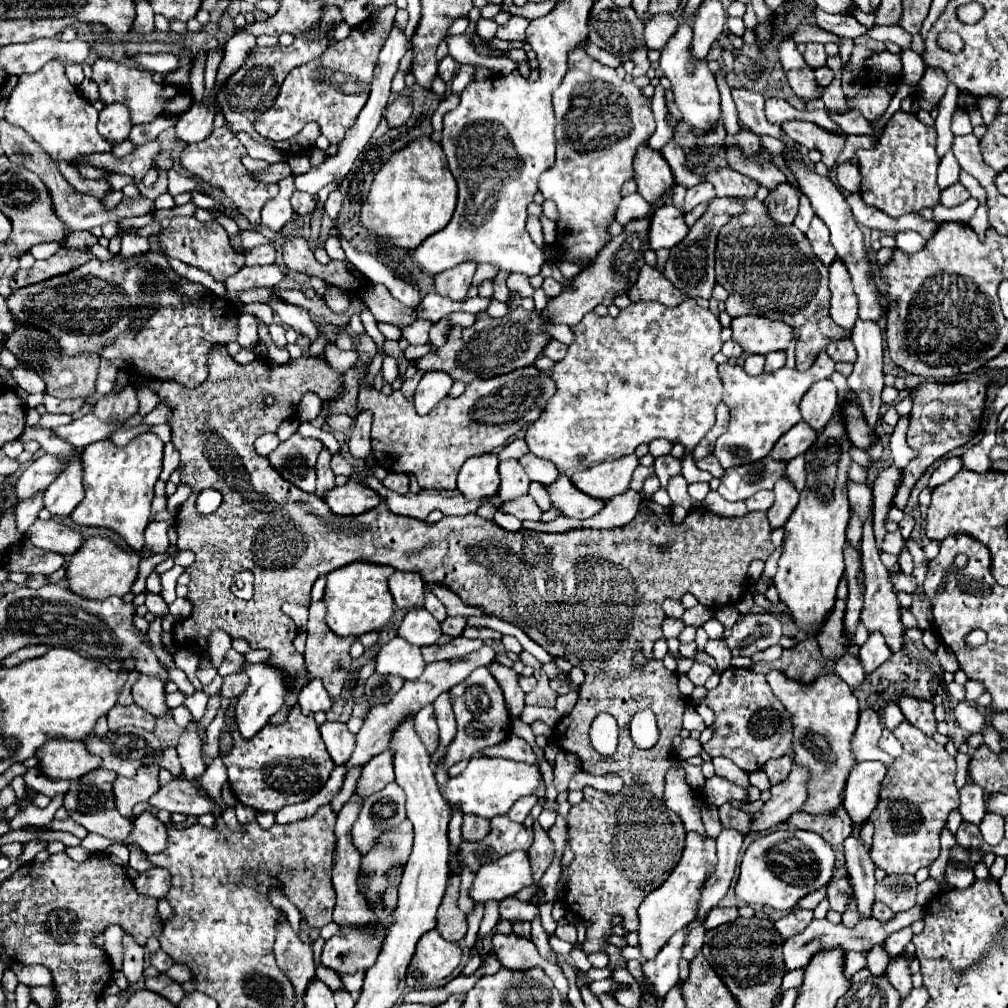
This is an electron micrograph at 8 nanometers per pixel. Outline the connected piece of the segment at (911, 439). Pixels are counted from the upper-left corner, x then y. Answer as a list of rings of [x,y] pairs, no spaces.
[[[969,379],[961,383],[937,383],[937,381],[921,381],[913,389],[913,409],[909,415],[909,429],[907,429],[907,443],[911,449],[917,449],[921,455],[913,459],[903,469],[903,483],[895,497],[895,507],[903,509],[907,505],[909,493],[913,485],[919,481],[919,477],[925,473],[925,469],[941,459],[945,453],[963,447],[969,439],[975,437],[979,431],[979,423],[983,417],[983,405],[985,405],[985,391],[987,391],[987,379]]]

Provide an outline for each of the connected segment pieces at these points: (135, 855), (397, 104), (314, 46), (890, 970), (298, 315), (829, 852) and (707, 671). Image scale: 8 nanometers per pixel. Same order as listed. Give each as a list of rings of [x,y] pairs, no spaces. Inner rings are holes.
[[[127,845],[129,851],[131,851],[131,859],[129,859],[129,869],[141,873],[141,871],[147,871],[149,867],[153,867],[147,859],[145,859],[145,853],[141,849],[137,849],[137,845]]]
[[[397,99],[393,101],[387,109],[385,109],[385,119],[387,119],[387,125],[393,129],[393,127],[401,127],[407,123],[407,119],[411,117],[411,101],[409,99]]]
[[[325,7],[325,9],[323,9],[321,27],[315,29],[315,31],[297,35],[295,41],[293,41],[293,45],[289,45],[289,47],[275,45],[275,47],[255,47],[255,49],[251,49],[251,51],[249,51],[249,57],[245,59],[245,65],[241,65],[241,69],[237,69],[237,73],[233,73],[233,77],[229,77],[229,81],[225,81],[225,87],[221,87],[221,91],[217,93],[217,107],[219,107],[219,111],[225,115],[227,125],[229,125],[233,131],[237,131],[237,133],[239,133],[239,131],[245,131],[245,133],[249,133],[255,141],[267,143],[267,145],[277,147],[277,149],[287,149],[289,153],[303,153],[303,151],[311,149],[311,147],[315,145],[315,139],[321,135],[317,123],[309,123],[309,125],[305,127],[305,131],[297,133],[297,137],[291,137],[289,141],[285,141],[285,143],[281,143],[281,145],[279,145],[279,141],[271,141],[271,139],[261,137],[261,135],[253,129],[253,123],[255,123],[255,119],[257,119],[261,113],[265,113],[265,111],[273,105],[273,101],[275,101],[275,97],[277,97],[277,93],[279,93],[279,89],[281,89],[285,77],[289,75],[289,71],[291,71],[293,67],[299,67],[299,65],[303,65],[303,63],[309,63],[309,61],[315,59],[315,57],[321,57],[321,53],[323,53],[325,47],[329,45],[329,41],[309,43],[309,41],[305,41],[305,37],[319,35],[319,33],[325,29],[325,25],[333,25],[333,27],[335,27],[337,23],[341,23],[341,11],[339,11],[339,9]]]
[[[897,955],[891,959],[887,967],[887,977],[891,985],[899,991],[901,997],[907,997],[911,991],[911,971],[909,971],[909,959],[905,955]]]
[[[273,295],[267,299],[267,303],[271,305],[273,313],[281,319],[281,323],[293,327],[295,331],[299,331],[301,335],[309,337],[311,341],[315,341],[319,337],[319,329],[315,323],[311,323],[311,317],[309,313],[303,309],[303,307],[297,307],[297,305],[291,305],[287,301],[283,301],[281,297]]]
[[[785,829],[755,839],[745,851],[735,893],[747,905],[769,905],[777,911],[797,907],[799,899],[825,887],[833,877],[835,853],[831,845],[813,831]]]
[[[693,663],[693,667],[687,673],[693,685],[705,685],[709,675],[713,675],[713,667],[709,667],[707,663]]]

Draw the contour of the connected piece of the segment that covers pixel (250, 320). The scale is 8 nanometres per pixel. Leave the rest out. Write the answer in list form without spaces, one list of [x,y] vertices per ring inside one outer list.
[[[241,313],[239,315],[239,323],[237,323],[237,329],[239,329],[239,335],[237,335],[237,343],[241,347],[249,347],[251,343],[259,341],[257,337],[257,319],[249,313]]]

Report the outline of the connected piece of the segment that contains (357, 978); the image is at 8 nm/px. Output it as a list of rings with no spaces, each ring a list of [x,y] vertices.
[[[357,971],[357,973],[347,973],[347,975],[339,973],[339,977],[341,977],[343,985],[351,985],[351,991],[361,991],[361,987],[363,987],[363,977],[365,977],[365,973],[363,973],[363,971]]]

